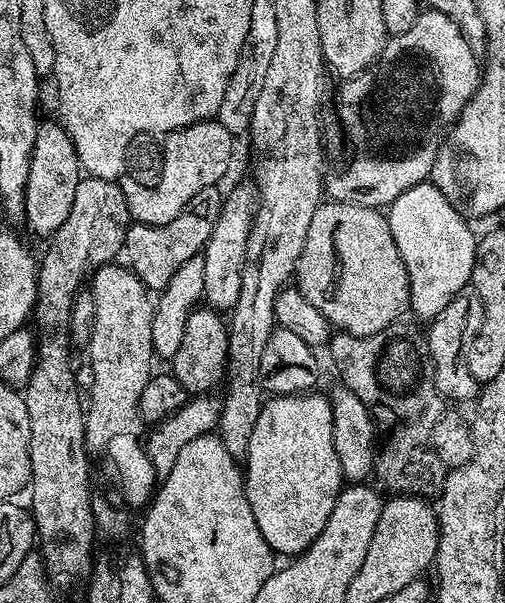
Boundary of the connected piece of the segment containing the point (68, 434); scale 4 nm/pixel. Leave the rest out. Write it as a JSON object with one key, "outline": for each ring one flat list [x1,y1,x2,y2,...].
{"outline":[[79,178,72,213,68,213,68,221,64,221,49,240,50,248,46,256,41,256,38,265,38,302,32,312,33,318,38,318,40,332,38,361,30,384,24,389,30,426,32,480,28,487,28,507,34,516,44,566,51,576,58,575,62,583,70,583,81,575,89,576,96,563,84,395,78,392,78,383,70,368,72,343,66,332,67,323,74,298,83,290,85,283,82,282,85,279,87,282,99,267,115,262,123,254,126,231,131,224,128,201,115,180]]}

